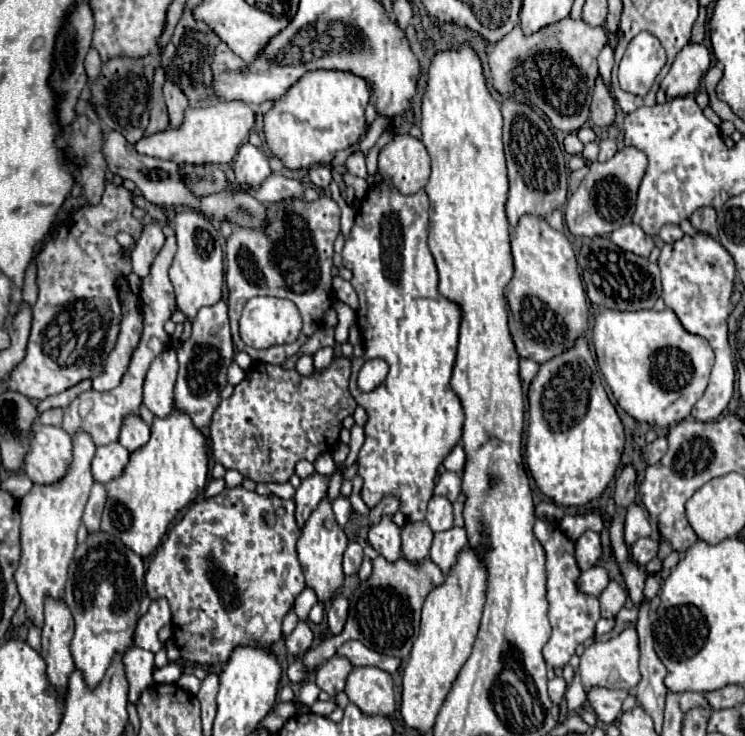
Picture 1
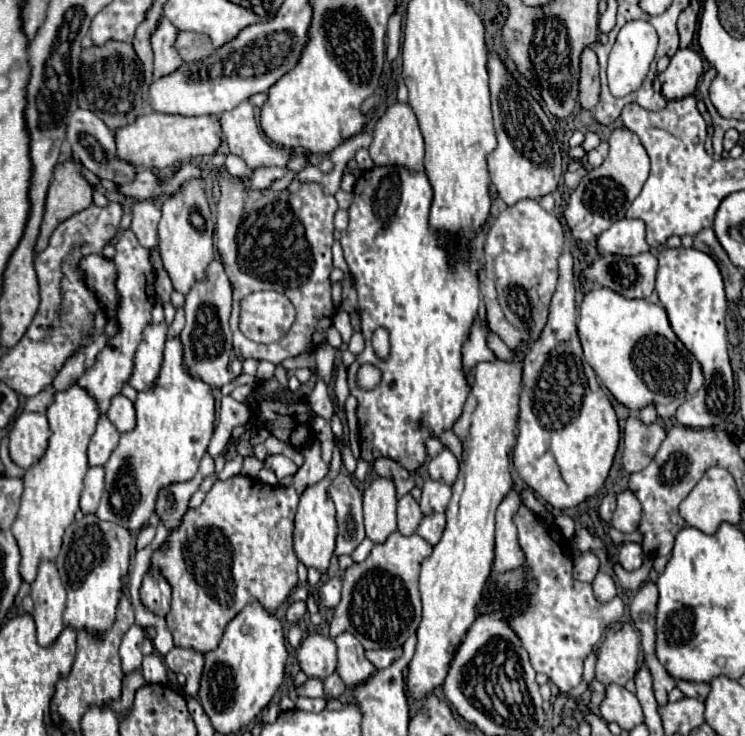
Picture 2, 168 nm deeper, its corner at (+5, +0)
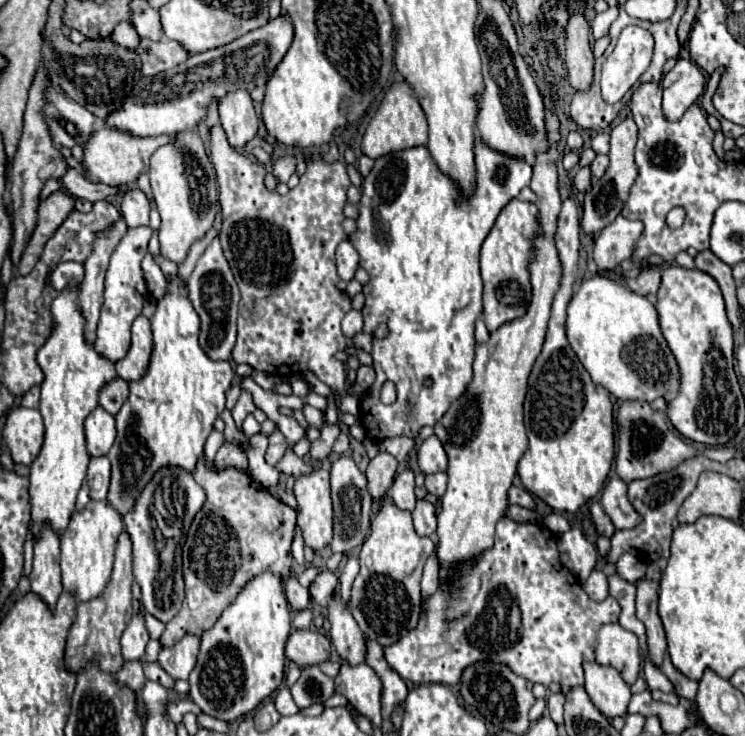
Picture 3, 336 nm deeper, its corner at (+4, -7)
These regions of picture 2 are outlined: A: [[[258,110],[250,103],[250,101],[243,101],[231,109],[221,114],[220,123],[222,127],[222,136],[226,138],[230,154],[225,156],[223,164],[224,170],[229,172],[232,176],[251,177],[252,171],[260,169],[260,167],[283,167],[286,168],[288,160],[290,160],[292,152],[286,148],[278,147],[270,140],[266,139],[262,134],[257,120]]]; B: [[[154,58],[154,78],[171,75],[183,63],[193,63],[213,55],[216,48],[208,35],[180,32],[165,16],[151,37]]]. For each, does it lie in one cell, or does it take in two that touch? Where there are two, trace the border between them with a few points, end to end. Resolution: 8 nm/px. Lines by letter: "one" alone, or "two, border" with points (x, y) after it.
A: two, border (230, 153), (238, 156), (251, 171)
B: two, border (179, 31), (175, 39), (175, 49), (184, 62)

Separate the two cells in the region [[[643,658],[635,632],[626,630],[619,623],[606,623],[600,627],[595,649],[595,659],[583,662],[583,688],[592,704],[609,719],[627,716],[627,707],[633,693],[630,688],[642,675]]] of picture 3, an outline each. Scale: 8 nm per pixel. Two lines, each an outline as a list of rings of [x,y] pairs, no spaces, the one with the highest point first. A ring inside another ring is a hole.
[[[606,623],[600,627],[595,660],[600,665],[616,668],[629,687],[642,675],[643,658],[637,635],[619,623]]]
[[[595,659],[583,662],[583,670],[583,688],[592,704],[609,719],[627,716],[626,710],[633,693],[620,672],[612,666],[600,665]]]

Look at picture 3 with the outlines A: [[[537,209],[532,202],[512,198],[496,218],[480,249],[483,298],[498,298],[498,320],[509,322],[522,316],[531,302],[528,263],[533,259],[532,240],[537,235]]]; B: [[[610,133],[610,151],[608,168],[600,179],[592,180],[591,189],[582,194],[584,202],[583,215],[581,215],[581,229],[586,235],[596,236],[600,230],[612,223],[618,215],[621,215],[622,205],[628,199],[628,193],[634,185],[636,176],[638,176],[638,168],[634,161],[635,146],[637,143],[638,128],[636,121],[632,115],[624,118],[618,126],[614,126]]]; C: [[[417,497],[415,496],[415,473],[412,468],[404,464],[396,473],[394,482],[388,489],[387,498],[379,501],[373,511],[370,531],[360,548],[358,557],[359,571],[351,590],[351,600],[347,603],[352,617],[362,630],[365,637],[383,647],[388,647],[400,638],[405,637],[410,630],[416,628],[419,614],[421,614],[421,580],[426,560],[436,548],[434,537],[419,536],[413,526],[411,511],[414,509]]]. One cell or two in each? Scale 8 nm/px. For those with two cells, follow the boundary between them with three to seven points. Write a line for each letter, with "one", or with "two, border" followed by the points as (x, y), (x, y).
A: one
B: one
C: two, border (387, 498), (402, 509), (410, 511)

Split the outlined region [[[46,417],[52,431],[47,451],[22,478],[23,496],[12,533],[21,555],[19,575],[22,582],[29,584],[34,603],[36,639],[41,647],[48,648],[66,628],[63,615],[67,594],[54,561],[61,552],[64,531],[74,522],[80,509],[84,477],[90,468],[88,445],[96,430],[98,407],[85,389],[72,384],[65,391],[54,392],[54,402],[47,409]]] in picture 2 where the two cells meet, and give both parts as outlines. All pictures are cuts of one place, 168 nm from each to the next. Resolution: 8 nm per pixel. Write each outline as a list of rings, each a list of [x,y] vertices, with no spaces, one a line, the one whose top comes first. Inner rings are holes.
[[[78,384],[65,391],[54,392],[54,402],[47,409],[46,417],[51,437],[45,455],[26,470],[23,496],[18,517],[12,526],[21,555],[19,575],[29,586],[35,581],[39,564],[54,562],[61,552],[64,531],[74,522],[80,509],[80,497],[88,465],[88,445],[95,433],[98,407],[95,400]]]
[[[55,562],[39,564],[36,579],[30,585],[30,597],[34,603],[32,617],[37,642],[41,647],[51,647],[66,628],[63,615],[67,594]]]

